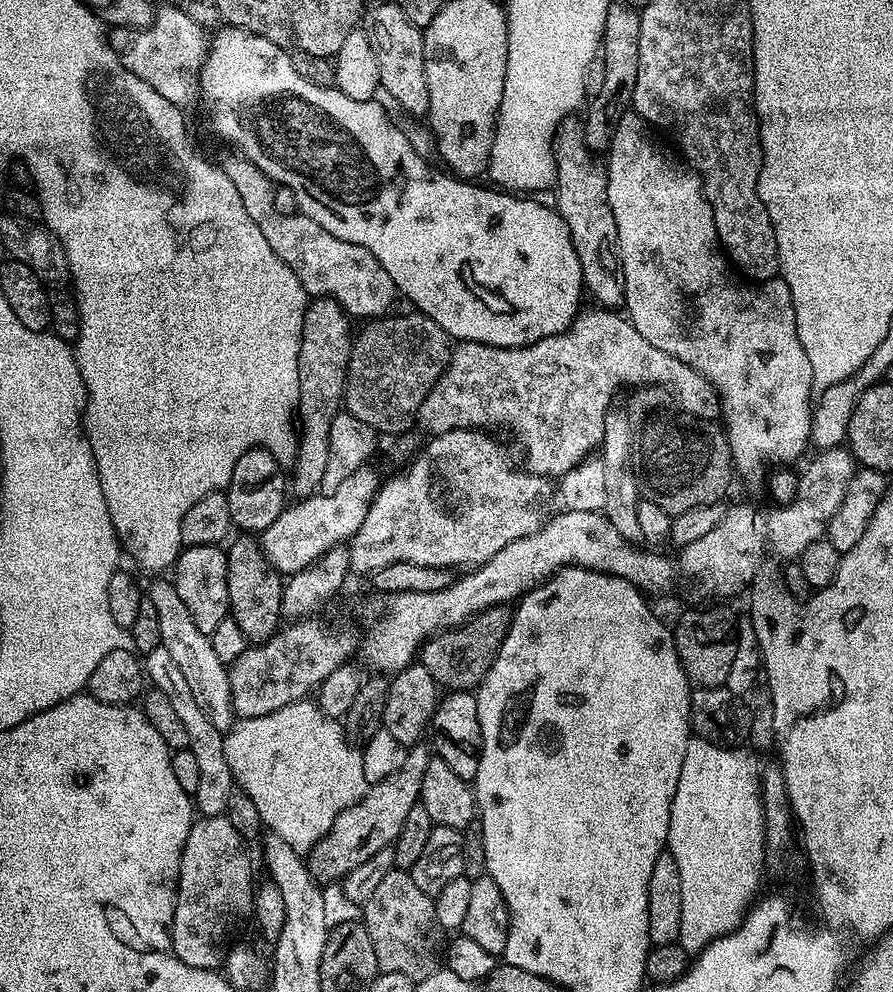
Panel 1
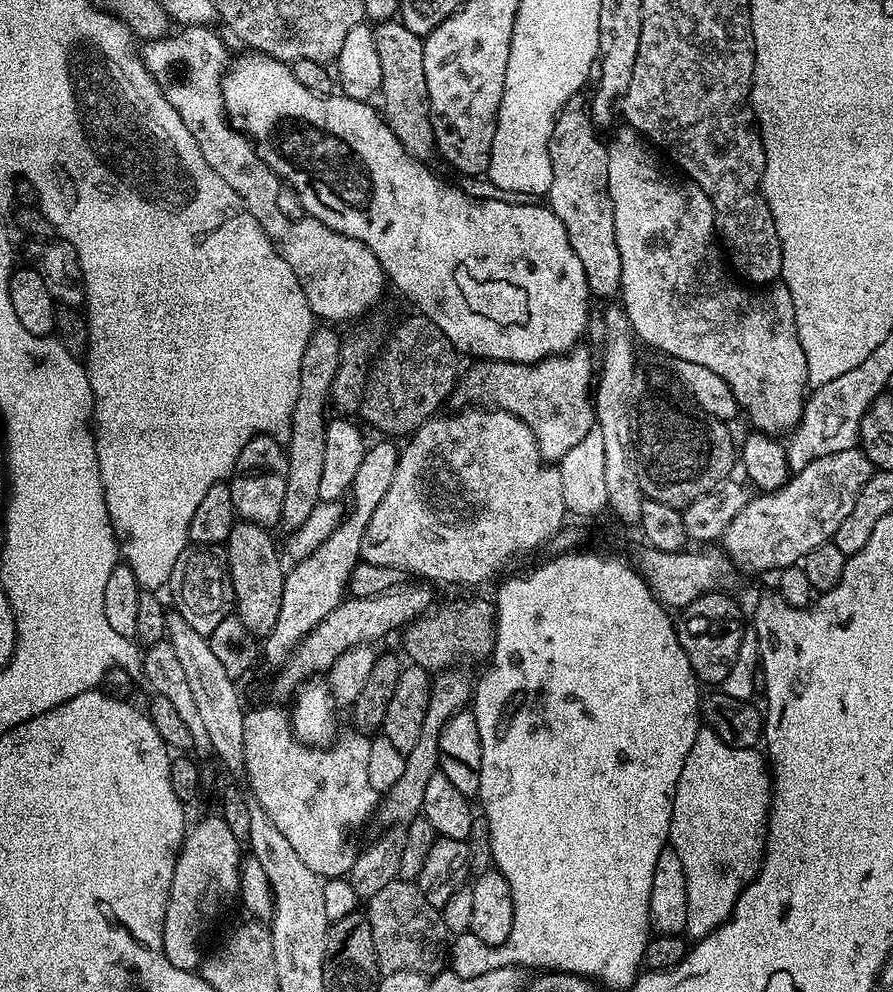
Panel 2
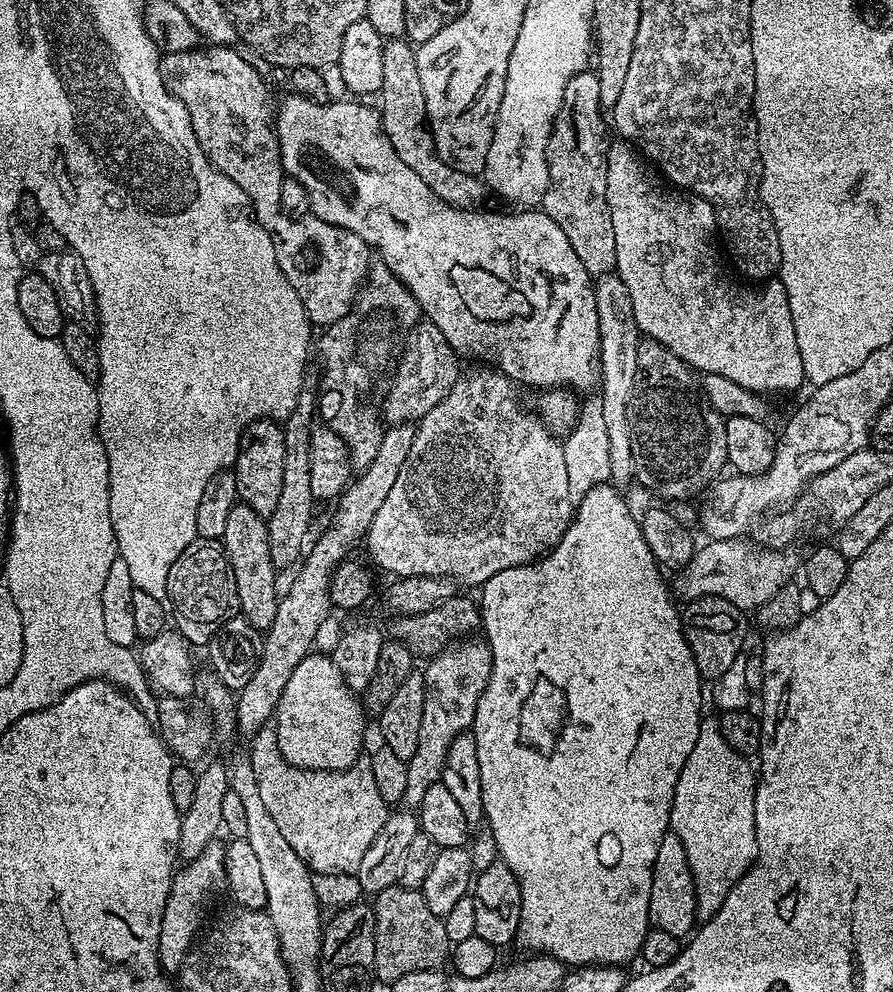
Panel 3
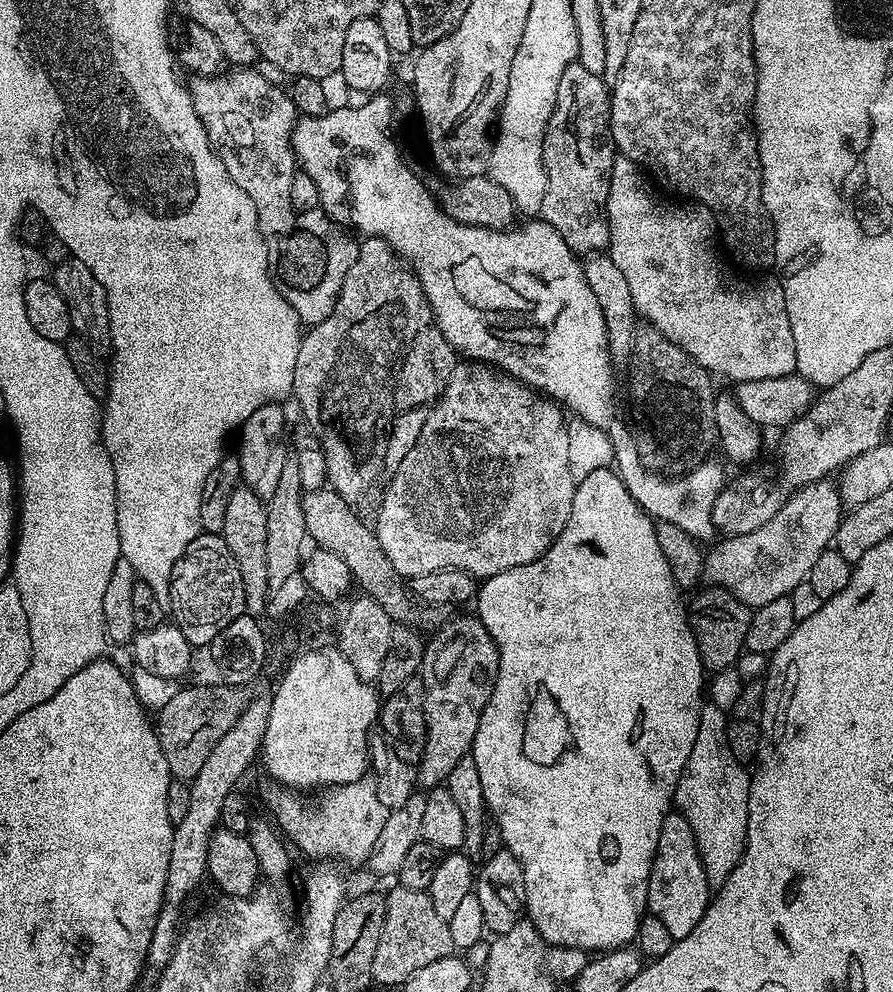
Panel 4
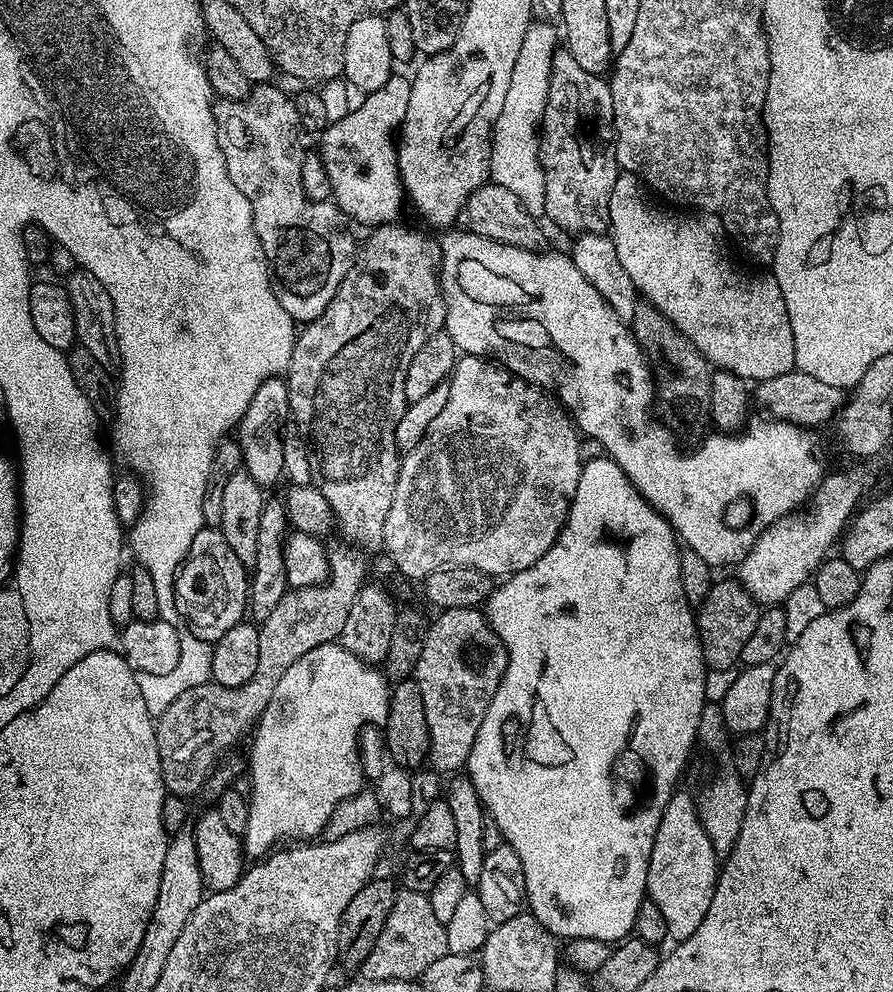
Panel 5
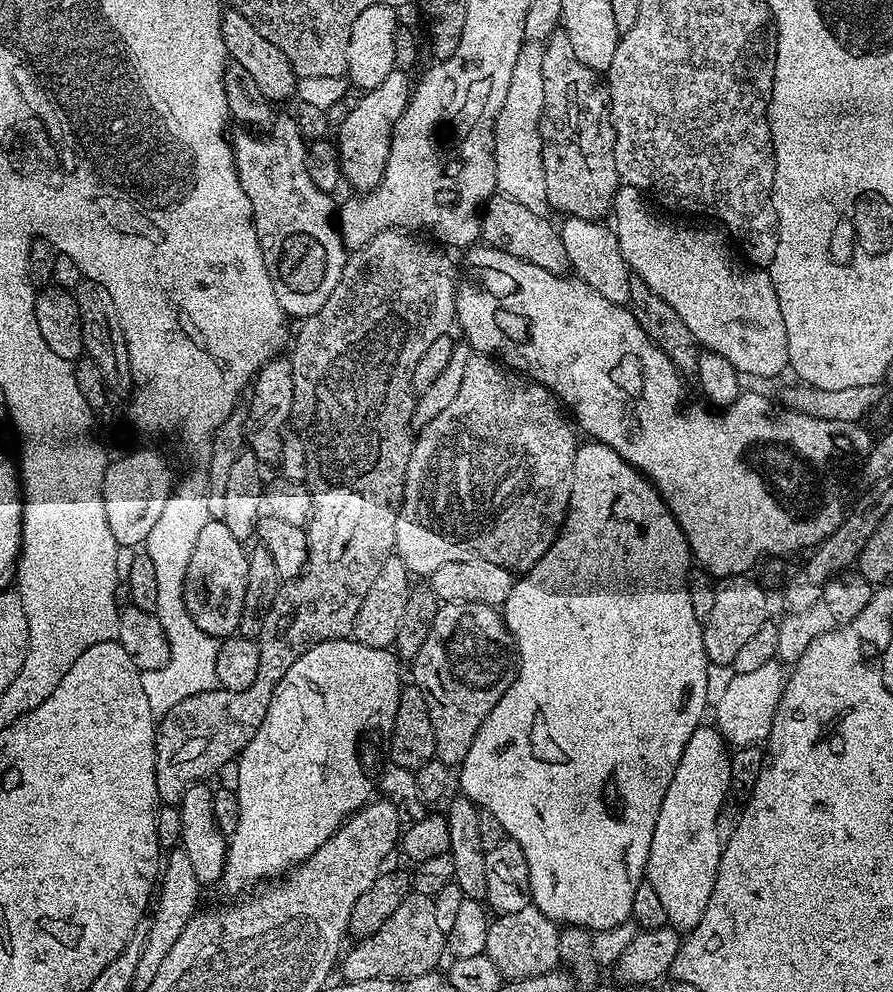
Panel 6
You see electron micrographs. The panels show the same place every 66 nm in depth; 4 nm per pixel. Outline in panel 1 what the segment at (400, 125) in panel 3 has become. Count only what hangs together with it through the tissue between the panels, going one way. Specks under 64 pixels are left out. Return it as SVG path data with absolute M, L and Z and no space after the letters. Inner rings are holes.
M395 2L376 4L365 11L362 27L374 46L374 58L378 58L380 86L397 100L401 113L409 112L412 116L427 117L430 106L430 90L426 86L426 66L424 65L424 33Z

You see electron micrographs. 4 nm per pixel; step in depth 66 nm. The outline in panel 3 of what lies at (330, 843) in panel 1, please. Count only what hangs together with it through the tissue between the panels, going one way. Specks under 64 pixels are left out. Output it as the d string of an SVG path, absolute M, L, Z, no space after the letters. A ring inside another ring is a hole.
M449 639L449 644L425 663L428 665L423 665L426 702L422 710L422 727L418 730L418 750L414 750L414 758L406 762L408 769L403 803L409 809L419 809L426 790L438 783L450 742L454 742L458 734L471 729L478 700L488 685L492 673L492 651L488 649L487 639L470 639Z

